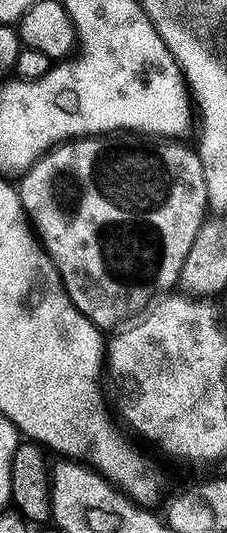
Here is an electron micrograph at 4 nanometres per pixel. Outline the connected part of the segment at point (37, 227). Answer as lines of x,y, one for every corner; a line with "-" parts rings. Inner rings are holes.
130,131
93,137
76,137
55,146
54,149
48,149
38,161
31,164
26,173
22,174
20,181
23,182
18,182
17,188
23,210
27,212
34,232
47,252
47,256
54,263
55,270
58,271
59,277
63,281
63,286
67,288
69,299
77,307
77,311
81,311
91,322
98,325
100,330
107,331
110,325
118,326
120,323
134,318
142,313
143,308
151,304
156,297
174,290
179,285
182,264
185,263
185,257
189,254
189,249
197,237
198,229
201,228
209,213
205,171
201,167
201,159
192,146
190,149
189,146
183,144
187,143
179,139
152,137
-
151,159
157,161
157,165
149,167

